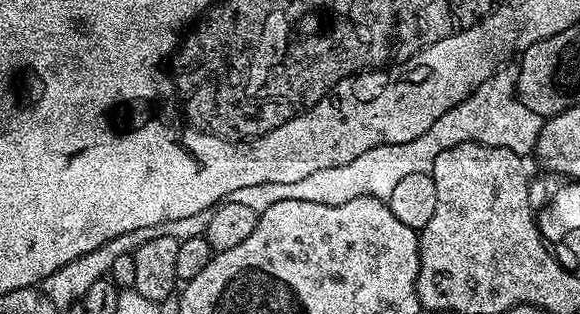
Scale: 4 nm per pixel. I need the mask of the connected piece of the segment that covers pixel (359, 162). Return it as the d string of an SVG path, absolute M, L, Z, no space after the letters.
M503 64L492 76L488 76L488 80L484 80L484 84L480 84L480 88L476 88L476 92L460 100L456 108L448 108L448 112L444 112L444 116L440 116L440 120L436 120L436 124L432 124L428 132L416 136L416 140L408 140L404 144L384 144L376 148L368 148L368 152L356 156L356 160L348 160L348 164L320 168L320 172L311 172L309 176L303 176L301 180L295 180L292 184L251 184L249 188L236 188L236 192L230 194L229 201L245 204L247 208L252 208L260 215L268 208L272 208L272 204L280 204L280 200L312 200L316 204L348 204L348 200L356 200L360 196L388 200L402 177L409 176L411 172L431 173L436 156L440 156L440 152L448 152L448 148L456 148L456 144L475 142L485 146L508 148L523 156L533 155L544 118L521 103L518 98L517 82L518 66Z

